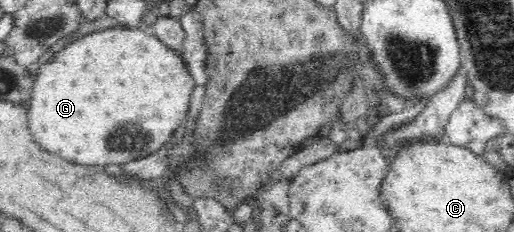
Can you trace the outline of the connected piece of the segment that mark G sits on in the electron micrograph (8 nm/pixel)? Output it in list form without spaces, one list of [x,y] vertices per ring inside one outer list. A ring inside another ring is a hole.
[[[116,26],[93,32],[81,39],[61,44],[53,53],[53,58],[46,64],[42,64],[38,73],[32,90],[31,99],[29,100],[28,117],[31,128],[31,133],[37,144],[41,144],[41,149],[57,154],[65,160],[73,160],[75,164],[87,164],[91,166],[107,166],[107,164],[124,165],[125,163],[139,160],[157,152],[165,146],[165,143],[171,140],[171,136],[177,126],[185,120],[185,114],[189,110],[189,100],[191,100],[191,92],[197,86],[193,76],[190,76],[190,71],[183,61],[181,52],[169,48],[168,45],[163,44],[161,40],[157,39],[154,34],[145,33],[140,29],[127,29],[125,27]]]

